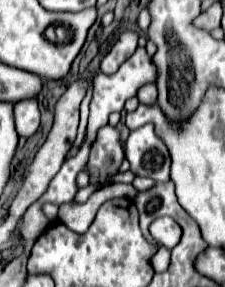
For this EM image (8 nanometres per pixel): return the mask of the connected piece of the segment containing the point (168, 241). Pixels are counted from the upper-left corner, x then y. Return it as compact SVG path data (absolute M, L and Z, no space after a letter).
M157 218L151 226L149 226L149 234L165 248L175 248L179 244L181 238L181 228L173 218Z

